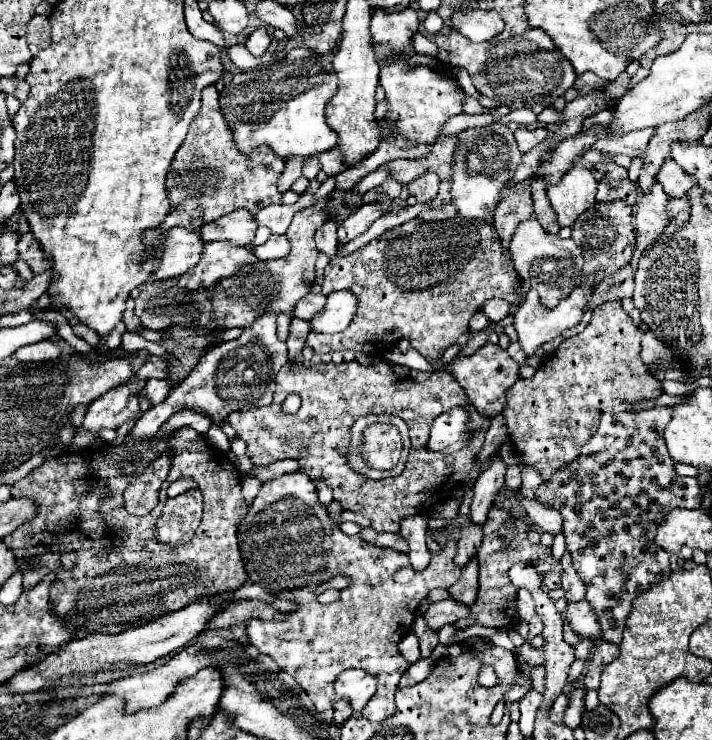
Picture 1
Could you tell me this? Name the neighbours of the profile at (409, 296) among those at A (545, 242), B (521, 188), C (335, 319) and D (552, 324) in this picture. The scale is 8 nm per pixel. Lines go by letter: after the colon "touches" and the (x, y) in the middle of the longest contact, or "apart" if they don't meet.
A: touches (516, 271)
B: touches (498, 236)
C: touches (352, 317)
D: touches (522, 299)

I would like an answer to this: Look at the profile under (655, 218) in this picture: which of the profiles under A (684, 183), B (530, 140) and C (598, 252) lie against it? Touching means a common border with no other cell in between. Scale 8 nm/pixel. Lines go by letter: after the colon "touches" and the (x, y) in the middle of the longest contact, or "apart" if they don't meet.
A: touches (662, 189)
B: apart
C: touches (633, 235)

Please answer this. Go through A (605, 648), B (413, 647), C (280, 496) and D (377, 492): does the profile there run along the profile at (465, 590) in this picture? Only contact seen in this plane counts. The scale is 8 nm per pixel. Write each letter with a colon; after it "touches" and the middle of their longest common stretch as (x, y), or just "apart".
A: apart
B: apart
C: touches (457, 579)
D: apart

